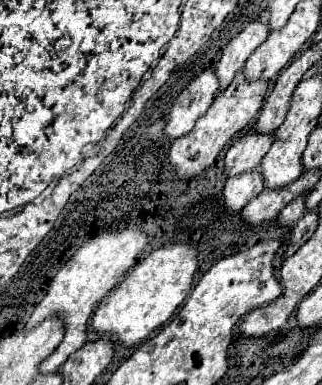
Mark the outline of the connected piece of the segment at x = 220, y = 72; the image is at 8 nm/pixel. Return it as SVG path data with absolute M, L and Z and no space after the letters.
M251 21L235 39L229 41L229 45L225 47L221 59L215 67L215 75L219 79L219 93L229 87L235 73L239 69L243 69L249 55L257 49L259 43L263 43L267 39L267 35L269 35L267 25L263 25L259 21Z

